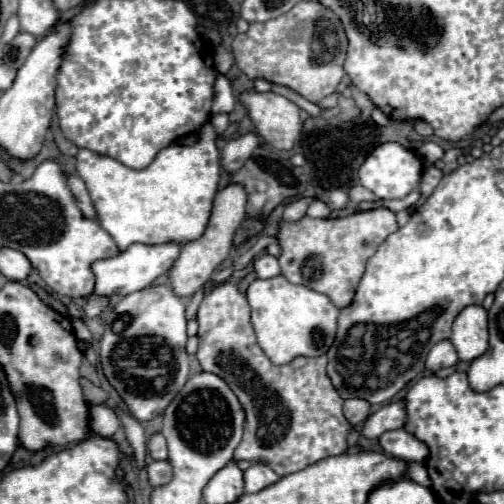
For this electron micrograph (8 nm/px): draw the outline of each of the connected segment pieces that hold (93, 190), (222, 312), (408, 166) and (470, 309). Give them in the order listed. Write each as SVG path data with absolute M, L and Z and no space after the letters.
M205 136L193 146L167 146L143 170L127 168L121 162L91 150L79 150L77 174L87 184L101 228L113 236L119 250L125 250L131 244L185 244L205 232L219 186L221 156L215 138L209 140Z
M231 282L217 284L203 296L197 322L199 350L195 356L201 370L223 378L245 410L245 432L235 450L235 460L261 462L285 476L321 458L347 452L345 438L351 424L345 420L343 400L325 372L325 356L297 356L289 364L275 366L255 340L245 294Z
M385 142L377 146L377 150L373 150L373 154L369 154L369 158L365 158L365 162L361 164L359 182L379 198L393 200L407 196L413 188L419 186L421 170L423 170L423 162L413 150L401 146L399 142Z
M467 306L453 322L451 342L461 360L475 360L487 348L487 310L483 306Z

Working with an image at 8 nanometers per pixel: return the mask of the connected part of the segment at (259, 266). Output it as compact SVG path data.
M259 256L253 260L253 270L259 278L273 278L273 276L279 276L281 270L279 270L279 262L275 256Z

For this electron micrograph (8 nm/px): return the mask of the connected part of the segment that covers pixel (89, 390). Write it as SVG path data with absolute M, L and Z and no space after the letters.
M81 378L81 384L83 384L83 392L85 392L85 398L89 404L103 404L107 400L107 392L99 386L95 386L93 382Z

